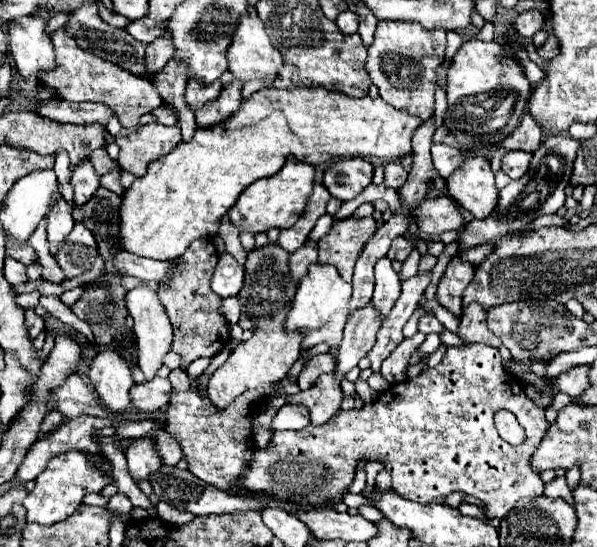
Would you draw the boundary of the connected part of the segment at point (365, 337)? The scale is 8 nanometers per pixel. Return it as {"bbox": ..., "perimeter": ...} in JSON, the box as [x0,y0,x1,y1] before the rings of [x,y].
{"bbox":[336,304,382,378],"perimeter":[[[368,304],[366,308],[354,312],[344,328],[344,338],[338,346],[338,356],[336,356],[336,378],[344,378],[346,372],[350,372],[360,358],[364,358],[368,354],[368,350],[372,348],[376,334],[380,330],[382,322],[378,318],[378,314],[374,312],[372,304]]]}

